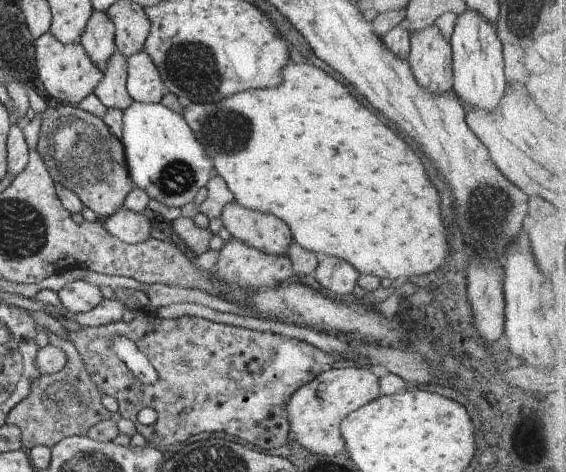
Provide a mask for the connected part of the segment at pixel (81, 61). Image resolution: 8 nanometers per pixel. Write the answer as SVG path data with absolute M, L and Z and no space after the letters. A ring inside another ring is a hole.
M49 31L36 40L36 72L47 94L63 103L79 104L103 78L103 71L97 67L81 44L62 44Z

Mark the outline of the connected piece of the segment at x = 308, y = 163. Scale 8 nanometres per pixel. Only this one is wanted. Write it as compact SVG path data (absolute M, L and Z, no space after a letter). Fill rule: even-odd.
M290 61L281 68L281 76L282 84L280 86L243 90L206 104L201 102L184 103L182 116L186 120L186 124L194 130L204 152L212 158L218 174L227 182L228 188L234 194L234 201L238 202L242 208L278 216L290 227L293 240L298 242L304 250L314 252L319 257L325 255L342 258L342 260L350 262L359 274L374 274L383 281L400 280L400 278L405 280L436 270L442 264L444 256L448 254L448 244L446 244L446 234L444 234L440 208L438 208L438 192L430 184L418 154L412 150L406 140L396 134L393 128L386 126L374 112L370 112L368 107L358 102L348 87L312 63Z

